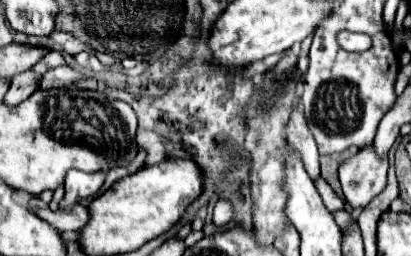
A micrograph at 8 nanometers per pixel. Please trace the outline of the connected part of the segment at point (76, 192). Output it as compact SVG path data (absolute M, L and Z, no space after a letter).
M68 170L68 176L64 180L66 186L66 196L60 202L62 208L76 204L80 198L88 198L94 196L104 184L104 172L96 172L96 174L88 174L88 172L80 172L80 170Z

